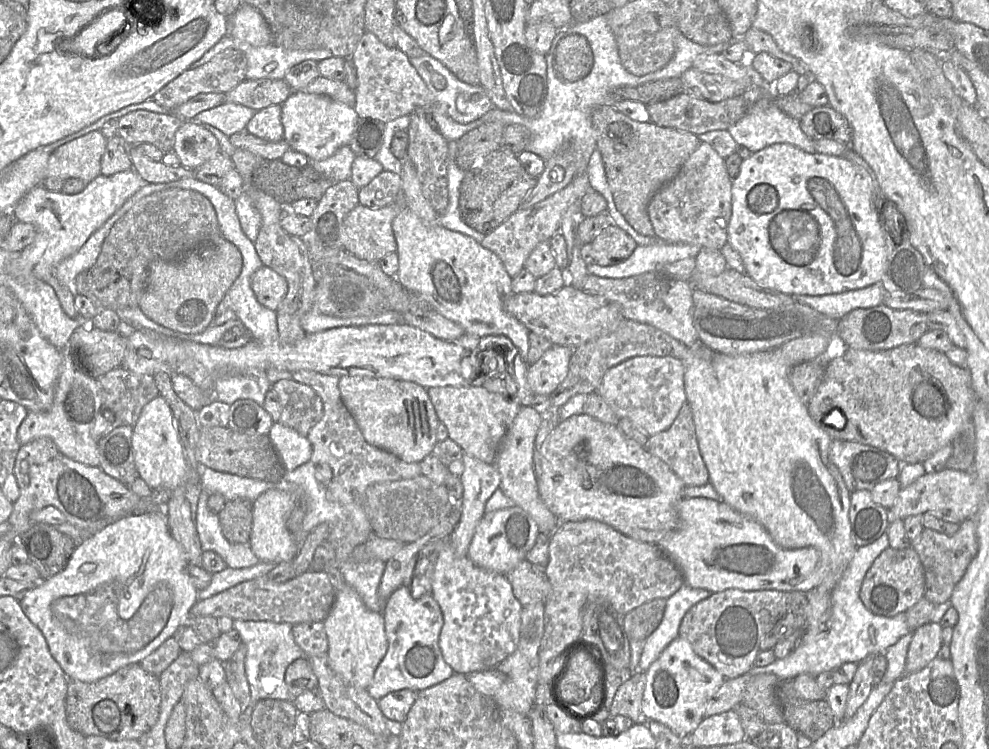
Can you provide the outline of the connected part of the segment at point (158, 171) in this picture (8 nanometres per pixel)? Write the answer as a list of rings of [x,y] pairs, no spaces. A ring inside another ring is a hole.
[[[128,145],[133,169],[147,183],[169,183],[183,178],[194,177],[193,170],[164,164],[161,160],[155,161],[142,155],[135,146]]]

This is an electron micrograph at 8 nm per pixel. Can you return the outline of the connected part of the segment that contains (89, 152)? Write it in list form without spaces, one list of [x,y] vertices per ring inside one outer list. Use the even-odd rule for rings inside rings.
[[[95,130],[59,146],[48,159],[45,177],[28,191],[41,185],[48,177],[93,180],[101,174],[101,158],[106,142],[100,130]]]

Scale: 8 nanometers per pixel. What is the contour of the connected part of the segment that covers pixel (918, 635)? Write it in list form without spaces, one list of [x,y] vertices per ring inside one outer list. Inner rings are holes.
[[[928,622],[912,632],[906,658],[905,675],[920,671],[937,657],[942,641],[942,626],[939,622]]]

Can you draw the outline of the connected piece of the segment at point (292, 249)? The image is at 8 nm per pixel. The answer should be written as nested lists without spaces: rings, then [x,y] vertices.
[[[235,148],[232,160],[243,179],[244,193],[251,198],[254,206],[261,214],[261,227],[254,242],[255,249],[263,264],[282,275],[288,283],[288,291],[276,310],[279,340],[285,344],[295,343],[303,339],[307,334],[302,328],[301,318],[304,314],[312,311],[316,286],[305,239],[291,235],[283,229],[280,217],[284,206],[254,186],[252,181],[253,173],[262,159],[248,150]]]

